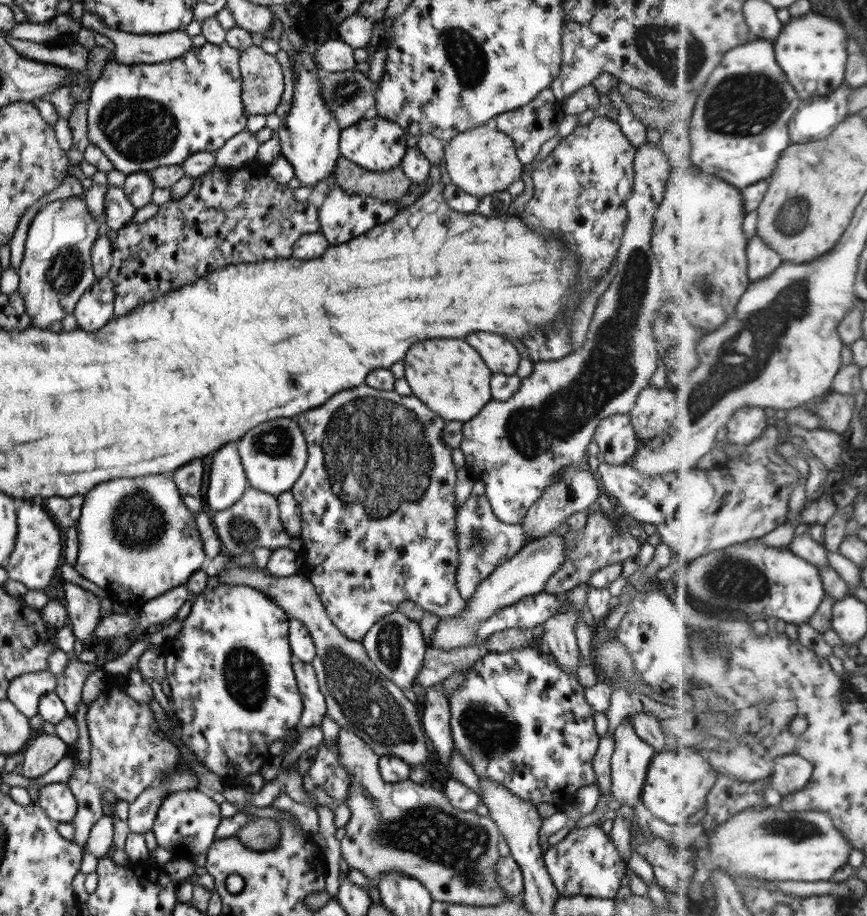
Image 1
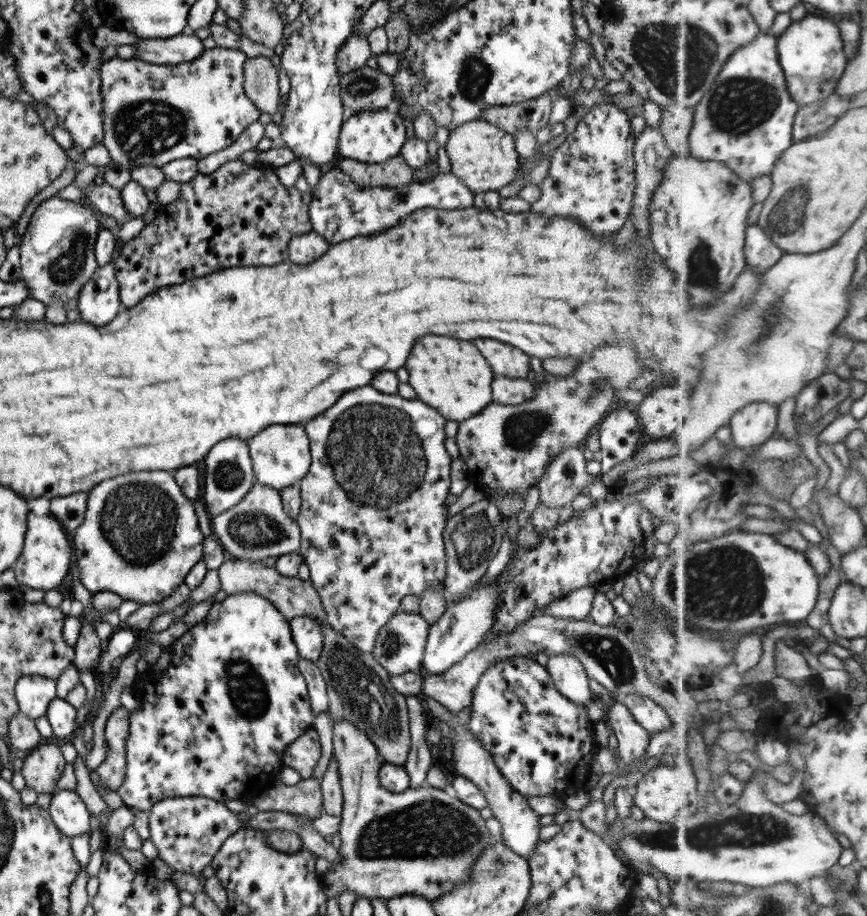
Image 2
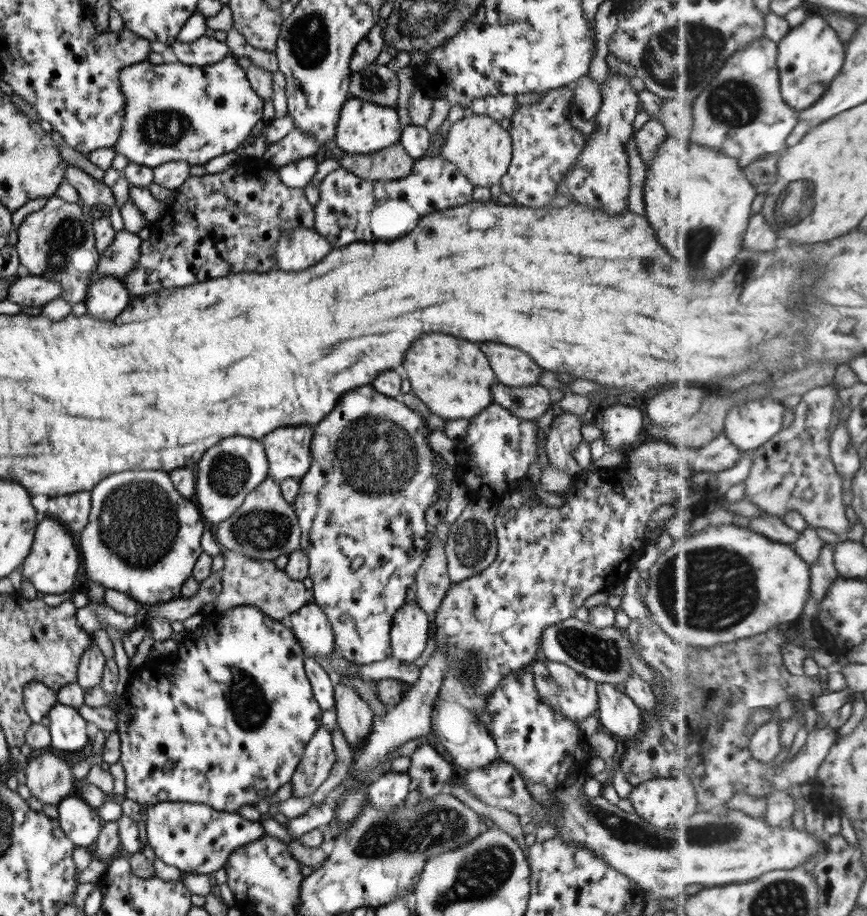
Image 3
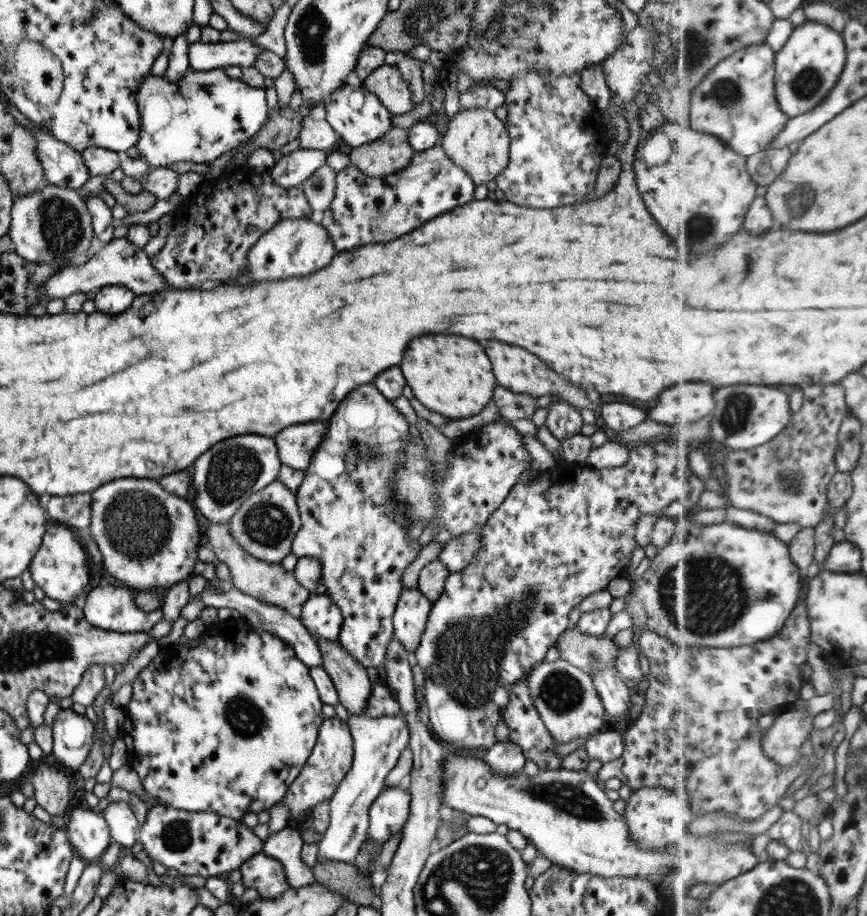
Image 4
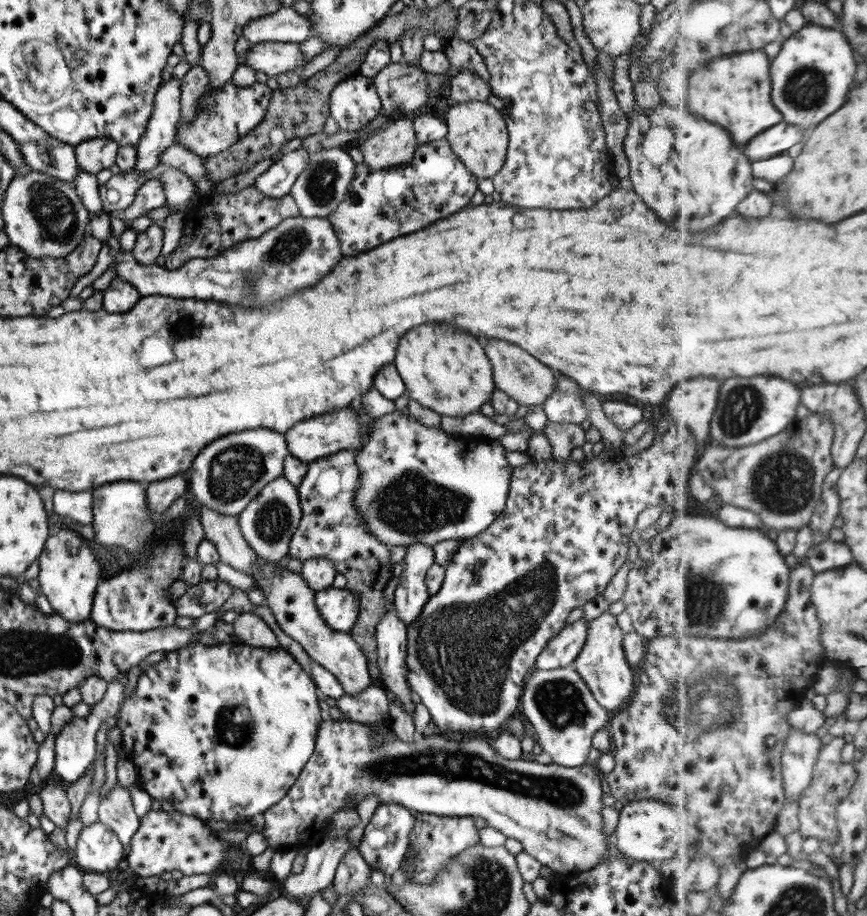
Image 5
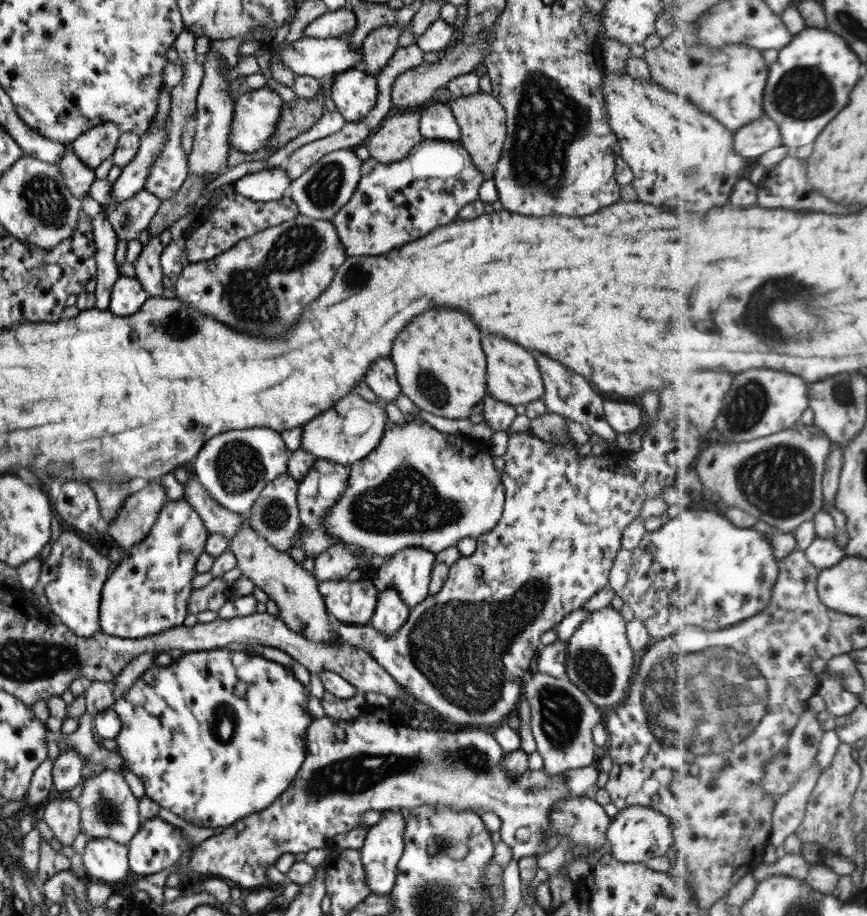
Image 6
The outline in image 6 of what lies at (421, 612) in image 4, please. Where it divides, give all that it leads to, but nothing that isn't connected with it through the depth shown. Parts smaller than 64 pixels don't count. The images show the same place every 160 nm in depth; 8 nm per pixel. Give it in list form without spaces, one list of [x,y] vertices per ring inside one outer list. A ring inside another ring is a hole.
[[[407,547],[395,552],[374,570],[373,581],[393,588],[409,609],[427,598],[434,554],[419,547]]]

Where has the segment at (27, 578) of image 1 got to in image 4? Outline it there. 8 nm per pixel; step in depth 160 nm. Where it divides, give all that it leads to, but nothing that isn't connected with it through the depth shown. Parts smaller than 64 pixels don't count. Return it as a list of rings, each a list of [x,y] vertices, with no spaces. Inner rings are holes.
[[[51,523],[46,527],[41,544],[27,568],[39,596],[57,600],[63,607],[70,604],[71,601],[80,605],[83,596],[87,593],[83,589],[88,588],[85,552],[79,545],[77,534],[68,526]]]

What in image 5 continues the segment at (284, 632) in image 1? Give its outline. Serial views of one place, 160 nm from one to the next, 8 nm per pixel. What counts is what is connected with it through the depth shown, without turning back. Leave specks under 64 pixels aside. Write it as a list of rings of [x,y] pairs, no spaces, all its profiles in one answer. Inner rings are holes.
[[[235,639],[218,645],[203,645],[195,642],[164,653],[162,660],[142,670],[138,675],[135,688],[121,703],[115,726],[120,729],[121,743],[131,745],[130,761],[136,770],[137,784],[149,794],[151,799],[160,802],[169,800],[175,811],[185,816],[193,816],[203,822],[214,820],[243,823],[249,817],[259,819],[264,811],[281,801],[295,782],[307,759],[312,755],[316,730],[322,721],[319,705],[317,705],[317,692],[314,682],[309,679],[305,670],[281,646],[254,647]]]

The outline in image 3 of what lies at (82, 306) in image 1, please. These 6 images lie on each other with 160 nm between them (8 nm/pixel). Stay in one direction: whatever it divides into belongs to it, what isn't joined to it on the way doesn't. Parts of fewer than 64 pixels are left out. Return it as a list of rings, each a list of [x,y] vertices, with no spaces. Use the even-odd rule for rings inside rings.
[[[115,277],[96,278],[86,289],[85,309],[93,319],[111,321],[131,302],[124,284]]]

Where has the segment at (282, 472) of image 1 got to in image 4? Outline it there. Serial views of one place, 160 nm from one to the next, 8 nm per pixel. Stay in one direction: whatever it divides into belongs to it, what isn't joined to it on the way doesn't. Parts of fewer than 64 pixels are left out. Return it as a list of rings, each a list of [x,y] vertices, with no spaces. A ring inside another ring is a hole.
[[[317,420],[282,428],[272,436],[280,464],[304,472],[327,427],[325,420]]]

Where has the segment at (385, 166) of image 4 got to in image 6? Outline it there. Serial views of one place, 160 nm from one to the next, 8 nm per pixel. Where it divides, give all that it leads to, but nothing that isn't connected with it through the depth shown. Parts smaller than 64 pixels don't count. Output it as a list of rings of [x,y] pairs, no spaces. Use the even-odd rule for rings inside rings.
[[[403,112],[383,119],[379,126],[365,139],[364,145],[372,158],[381,164],[404,159],[418,142],[422,141],[418,129],[420,114]]]

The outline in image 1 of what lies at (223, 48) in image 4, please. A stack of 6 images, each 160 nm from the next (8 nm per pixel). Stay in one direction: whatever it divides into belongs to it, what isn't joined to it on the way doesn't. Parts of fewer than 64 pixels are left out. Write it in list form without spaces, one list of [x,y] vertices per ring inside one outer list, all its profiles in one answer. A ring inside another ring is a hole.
[[[82,12],[78,21],[81,27],[90,29],[93,33],[100,33],[113,42],[114,49],[112,51],[112,59],[109,61],[117,64],[155,64],[168,60],[176,59],[178,56],[184,55],[185,51],[191,48],[189,35],[185,31],[171,31],[156,35],[138,35],[123,31],[114,31],[108,29],[92,12]]]

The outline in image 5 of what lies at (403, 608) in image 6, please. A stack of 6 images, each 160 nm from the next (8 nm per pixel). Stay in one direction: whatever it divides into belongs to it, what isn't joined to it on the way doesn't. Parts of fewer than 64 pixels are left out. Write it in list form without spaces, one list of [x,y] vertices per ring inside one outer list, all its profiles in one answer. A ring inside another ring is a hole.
[[[393,607],[386,609],[382,619],[377,623],[374,639],[377,654],[376,666],[381,678],[389,692],[403,706],[403,710],[413,716],[413,703],[411,703],[411,689],[406,681],[406,626],[396,617]]]

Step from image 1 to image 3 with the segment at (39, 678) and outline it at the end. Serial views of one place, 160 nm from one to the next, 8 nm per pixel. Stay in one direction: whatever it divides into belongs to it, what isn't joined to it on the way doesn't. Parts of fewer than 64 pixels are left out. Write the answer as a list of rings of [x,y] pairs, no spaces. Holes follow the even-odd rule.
[[[31,681],[23,685],[22,701],[24,711],[32,723],[39,723],[57,702],[56,692],[42,682]]]

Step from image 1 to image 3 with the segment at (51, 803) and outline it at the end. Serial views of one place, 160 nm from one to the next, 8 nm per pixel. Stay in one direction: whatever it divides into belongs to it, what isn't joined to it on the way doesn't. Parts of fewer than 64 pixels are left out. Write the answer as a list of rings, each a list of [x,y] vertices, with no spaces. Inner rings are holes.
[[[75,793],[57,804],[60,830],[75,847],[87,847],[98,837],[103,826],[94,808],[89,807]]]

